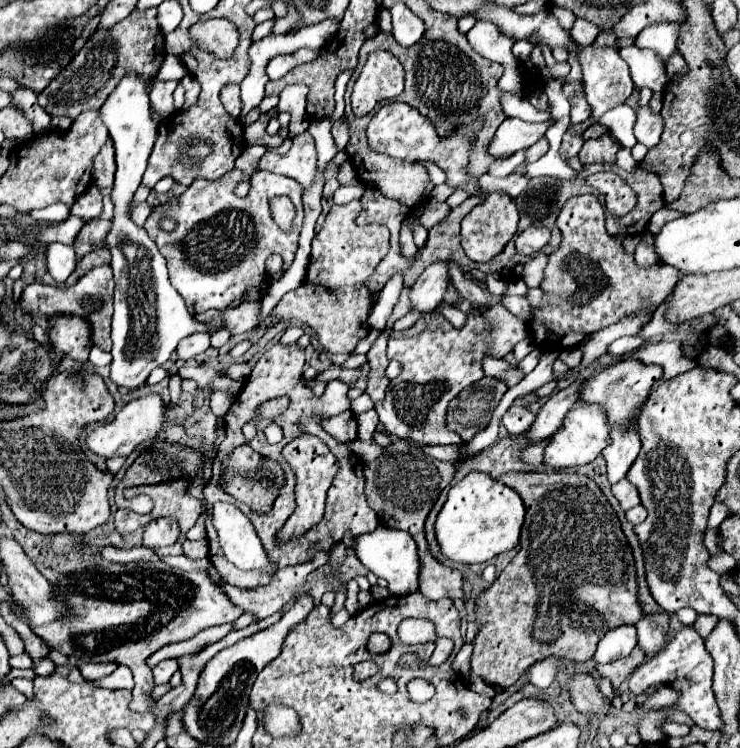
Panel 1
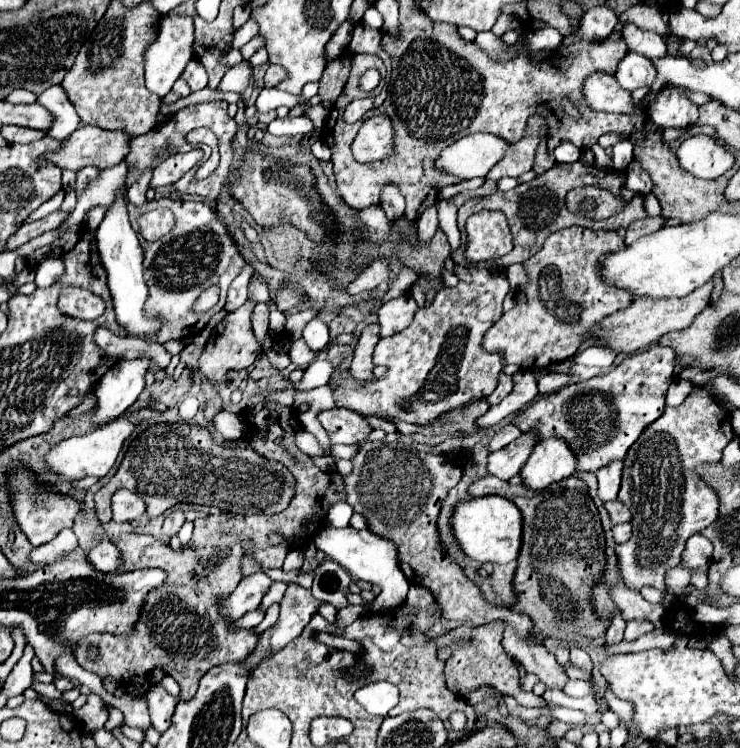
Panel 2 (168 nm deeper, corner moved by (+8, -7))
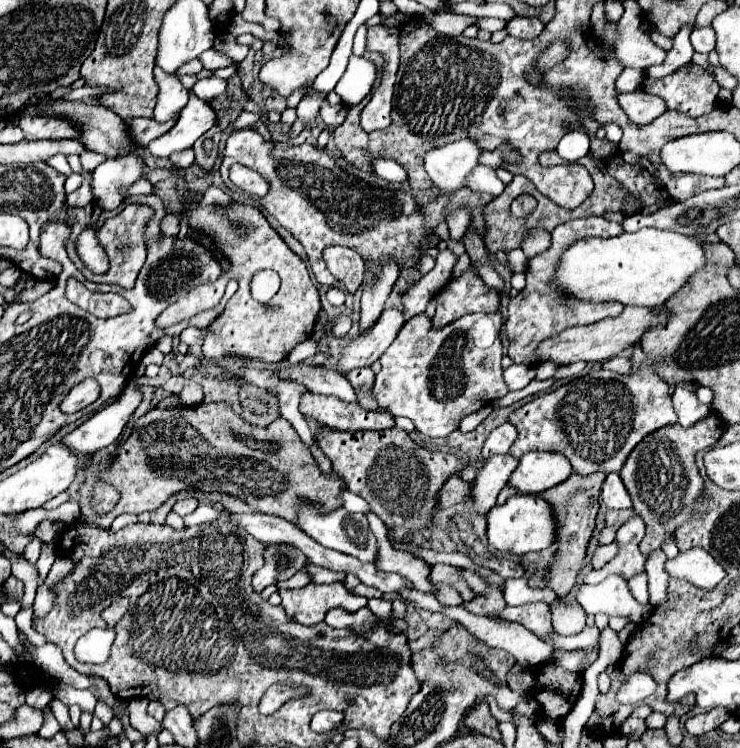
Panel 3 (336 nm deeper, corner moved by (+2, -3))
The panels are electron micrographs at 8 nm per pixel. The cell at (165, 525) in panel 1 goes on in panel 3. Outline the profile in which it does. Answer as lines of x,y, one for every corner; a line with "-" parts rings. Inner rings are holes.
185,498
185,500
181,500
181,502
177,502
175,506
173,506
173,510
179,514
179,516
185,516
185,514
189,514
189,512
193,512
195,508
197,508
197,498

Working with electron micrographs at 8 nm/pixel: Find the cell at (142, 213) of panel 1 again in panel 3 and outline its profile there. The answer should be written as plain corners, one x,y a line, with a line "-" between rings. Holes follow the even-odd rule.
190,89
187,106
183,108
177,124
163,136
149,142
147,150
157,158
169,158
169,154
187,150
201,138
211,126
215,126
219,110
215,110
209,102
203,102

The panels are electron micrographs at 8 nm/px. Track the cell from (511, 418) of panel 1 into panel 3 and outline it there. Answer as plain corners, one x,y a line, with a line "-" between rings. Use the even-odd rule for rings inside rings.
509,422
497,426
497,428
489,434
489,438
485,440
485,444
483,444
483,450
481,450
483,458
487,460
487,458
491,458
491,456
495,456
495,454
507,454
509,448
511,448
511,444
515,442
515,438
517,438
515,426
511,426

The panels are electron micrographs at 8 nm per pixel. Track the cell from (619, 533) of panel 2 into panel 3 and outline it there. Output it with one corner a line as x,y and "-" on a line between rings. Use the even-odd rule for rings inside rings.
631,516
619,530
617,530
617,546
619,552
617,556
605,564
601,570
597,572
589,572
583,576
585,584
599,584
601,580
605,580
611,574
621,574
625,580
629,580
635,574
641,574
645,570
645,556
639,552
639,542
643,540
645,534
645,524
643,520
635,516

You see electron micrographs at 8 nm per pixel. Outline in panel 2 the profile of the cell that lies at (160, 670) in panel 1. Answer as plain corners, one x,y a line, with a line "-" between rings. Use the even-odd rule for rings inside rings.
153,684
145,696
147,704
149,704
149,714
151,714
151,724
155,730
165,732
171,724
171,716
175,710
177,700
165,692
159,684

